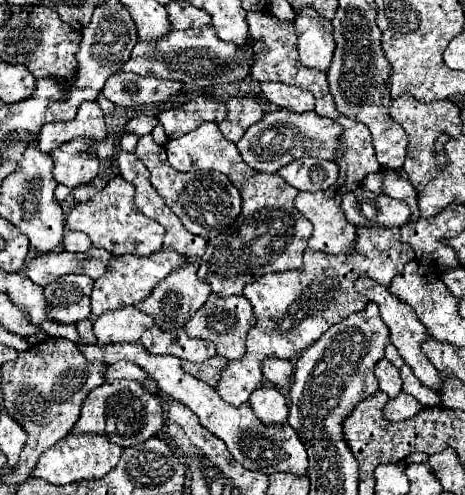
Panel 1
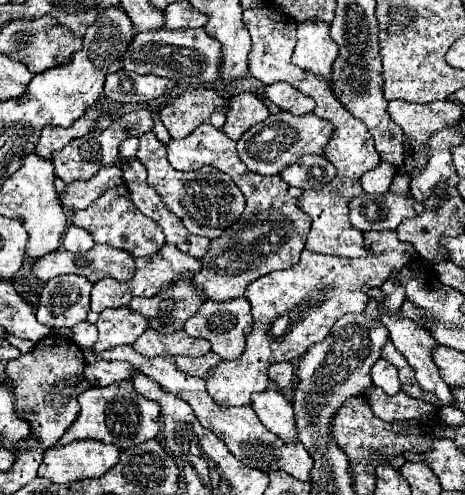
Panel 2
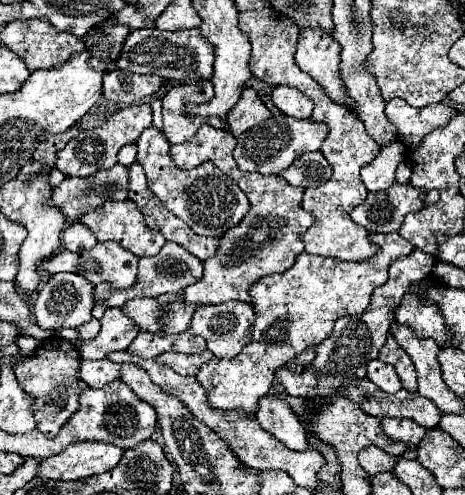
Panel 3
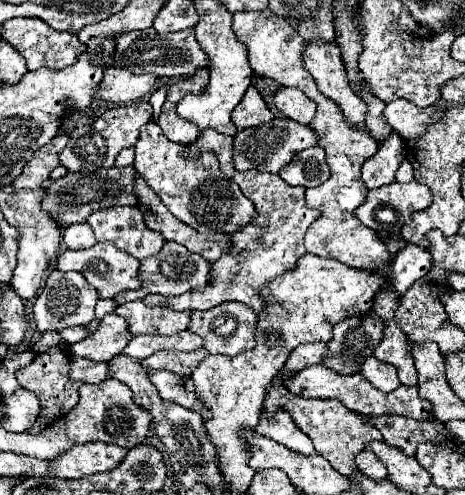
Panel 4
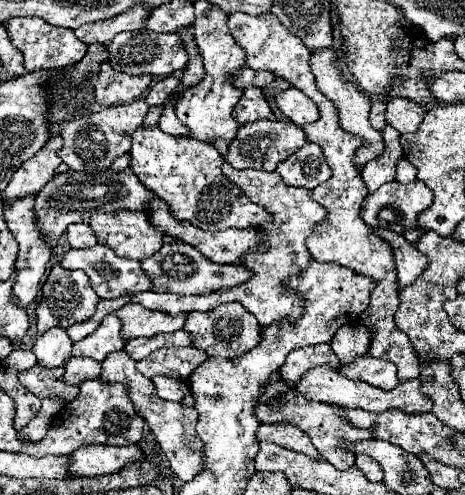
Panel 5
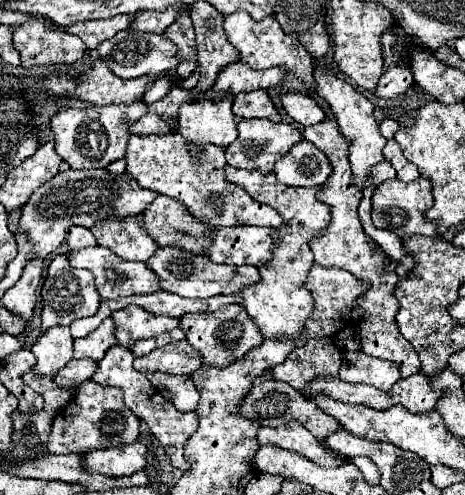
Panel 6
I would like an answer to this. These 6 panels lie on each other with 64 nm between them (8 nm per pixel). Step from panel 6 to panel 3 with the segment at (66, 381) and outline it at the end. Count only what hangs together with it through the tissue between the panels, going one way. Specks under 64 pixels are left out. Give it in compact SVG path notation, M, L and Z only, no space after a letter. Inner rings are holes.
M102 358L102 360L82 360L78 376L88 386L102 388L104 384L120 378L120 364L110 362L108 358Z

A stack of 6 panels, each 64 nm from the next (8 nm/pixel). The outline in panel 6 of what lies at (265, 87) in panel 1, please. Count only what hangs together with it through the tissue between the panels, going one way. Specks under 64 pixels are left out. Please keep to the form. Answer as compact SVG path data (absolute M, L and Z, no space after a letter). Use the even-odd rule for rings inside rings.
M288 92L288 94L280 96L280 102L282 102L282 108L286 110L286 114L302 126L318 124L326 116L324 110L316 104L316 100L312 100L306 94L300 94L300 92Z

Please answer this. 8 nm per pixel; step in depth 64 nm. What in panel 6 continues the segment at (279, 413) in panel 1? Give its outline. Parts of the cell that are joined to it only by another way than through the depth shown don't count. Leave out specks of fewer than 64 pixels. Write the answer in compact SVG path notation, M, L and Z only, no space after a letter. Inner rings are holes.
M288 422L286 426L278 426L278 428L262 426L256 438L260 446L274 444L274 446L298 452L320 466L340 466L340 460L332 452L326 452L324 448L320 448L320 444L316 444L316 438L310 436L310 432L304 430L302 424Z

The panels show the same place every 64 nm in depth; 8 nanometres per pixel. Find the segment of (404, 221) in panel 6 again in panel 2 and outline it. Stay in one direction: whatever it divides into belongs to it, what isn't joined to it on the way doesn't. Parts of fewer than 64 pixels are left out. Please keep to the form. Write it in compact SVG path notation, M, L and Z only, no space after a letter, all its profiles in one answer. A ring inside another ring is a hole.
M386 192L384 196L360 194L348 200L348 216L354 228L366 230L396 230L402 220L416 216L412 198Z

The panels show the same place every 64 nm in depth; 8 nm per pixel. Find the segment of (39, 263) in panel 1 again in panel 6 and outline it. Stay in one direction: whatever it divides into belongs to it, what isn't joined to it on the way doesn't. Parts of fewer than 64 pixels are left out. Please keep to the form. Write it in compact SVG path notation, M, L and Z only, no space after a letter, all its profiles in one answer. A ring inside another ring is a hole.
M92 246L92 248L82 248L80 252L70 252L68 254L70 266L72 268L86 268L94 276L96 290L102 298L120 298L120 296L132 296L132 294L148 294L160 290L160 280L156 280L156 274L144 262L128 262L116 256L112 250L104 246Z

